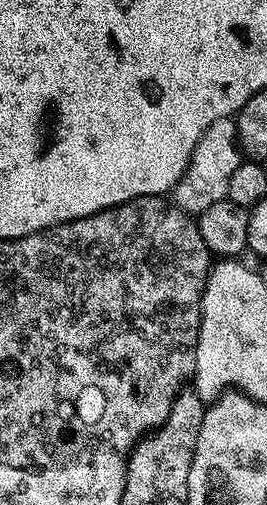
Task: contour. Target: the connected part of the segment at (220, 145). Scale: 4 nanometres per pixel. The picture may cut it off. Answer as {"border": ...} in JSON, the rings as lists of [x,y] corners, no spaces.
{"border":[[[229,116],[217,118],[217,122],[213,122],[213,126],[209,126],[209,130],[205,130],[205,134],[201,134],[201,138],[189,158],[189,166],[185,170],[185,174],[174,186],[173,203],[175,207],[188,214],[198,214],[209,210],[209,206],[213,206],[213,202],[227,199],[229,177],[233,175],[233,170],[237,170],[240,162],[241,149],[234,119]]]}

